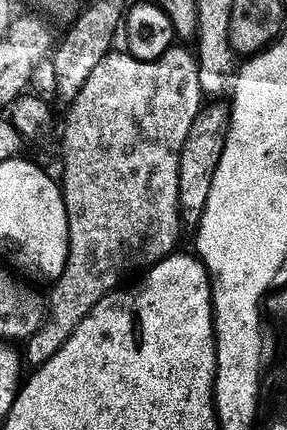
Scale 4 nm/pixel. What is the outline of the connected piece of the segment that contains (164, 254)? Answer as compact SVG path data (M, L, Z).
M171 48L166 51L164 56L151 62L135 58L129 52L123 52L123 54L109 53L106 58L100 60L100 64L97 65L92 76L88 78L84 88L80 90L74 104L69 107L68 113L70 115L66 118L66 131L62 134L62 178L60 177L60 185L67 206L70 247L68 248L67 264L63 274L49 287L51 290L50 294L48 293L48 320L42 325L41 330L36 331L25 343L24 362L27 367L37 368L48 364L48 360L52 360L52 356L56 356L56 352L60 352L62 345L70 339L72 332L76 332L76 328L92 312L92 308L96 308L96 304L104 301L113 290L119 289L127 281L125 278L129 274L135 273L134 275L137 275L139 272L145 272L151 266L155 266L157 262L163 262L169 258L179 249L178 237L184 232L180 202L181 153L184 152L185 141L188 140L193 122L204 107L204 95L198 75L197 57L191 51L189 54L186 50L178 49Z

